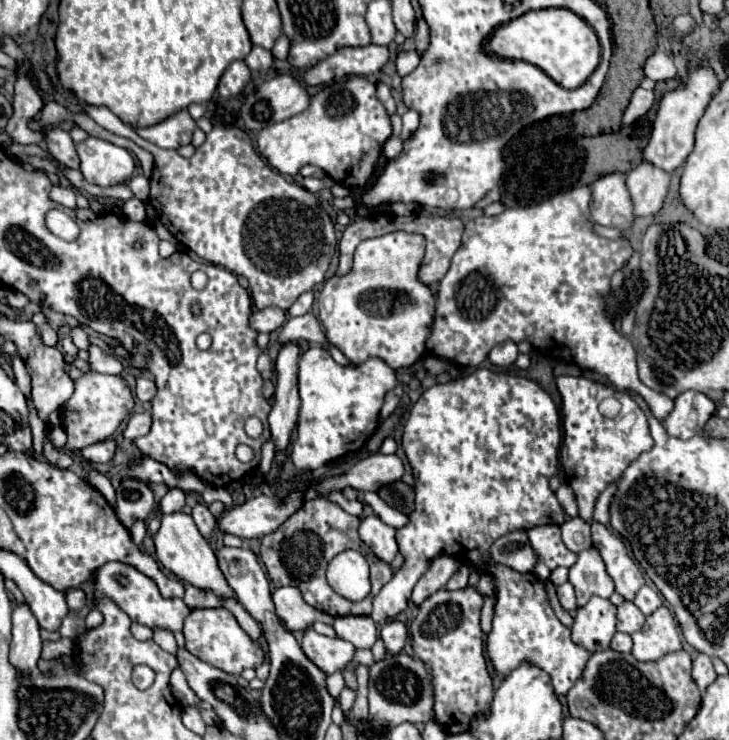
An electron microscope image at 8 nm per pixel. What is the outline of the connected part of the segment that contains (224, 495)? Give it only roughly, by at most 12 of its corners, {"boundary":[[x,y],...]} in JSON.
{"boundary":[[208,485],[202,493],[204,503],[221,501],[233,506],[233,499],[225,488]]}

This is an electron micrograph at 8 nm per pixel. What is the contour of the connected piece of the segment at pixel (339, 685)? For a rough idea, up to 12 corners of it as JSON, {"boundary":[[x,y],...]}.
{"boundary":[[342,671],[327,676],[326,683],[337,698],[345,687]]}

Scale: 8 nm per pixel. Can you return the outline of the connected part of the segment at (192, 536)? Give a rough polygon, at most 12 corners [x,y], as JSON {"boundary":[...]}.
{"boundary":[[185,511],[161,517],[157,559],[179,579],[233,597]]}

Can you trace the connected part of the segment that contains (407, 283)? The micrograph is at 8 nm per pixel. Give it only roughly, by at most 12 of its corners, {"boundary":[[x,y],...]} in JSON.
{"boundary":[[425,237],[363,241],[319,295],[329,341],[355,365],[425,353],[435,293]]}

